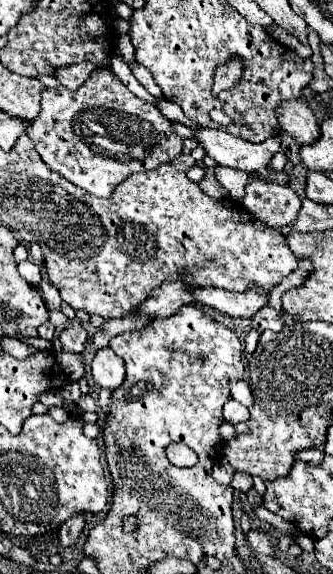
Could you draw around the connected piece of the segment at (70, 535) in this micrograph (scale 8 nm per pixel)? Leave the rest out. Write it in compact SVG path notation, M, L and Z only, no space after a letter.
M85 514L81 516L71 516L71 520L65 520L57 532L59 536L59 544L63 548L67 546L75 546L77 544L77 538L81 534L81 530L85 528Z

